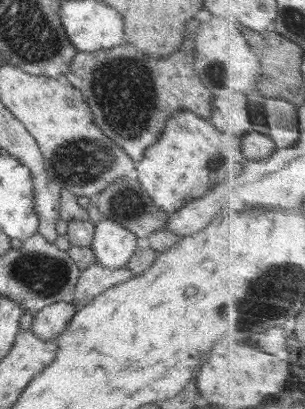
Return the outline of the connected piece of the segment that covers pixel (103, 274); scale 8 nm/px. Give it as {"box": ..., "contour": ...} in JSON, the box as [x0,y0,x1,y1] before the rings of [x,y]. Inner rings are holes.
{"box":[72,262,134,311],"contour":[[[95,262],[92,266],[89,266],[89,268],[80,273],[72,303],[78,311],[103,291],[117,284],[127,282],[131,278],[134,278],[133,273],[125,267],[109,269]]]}

